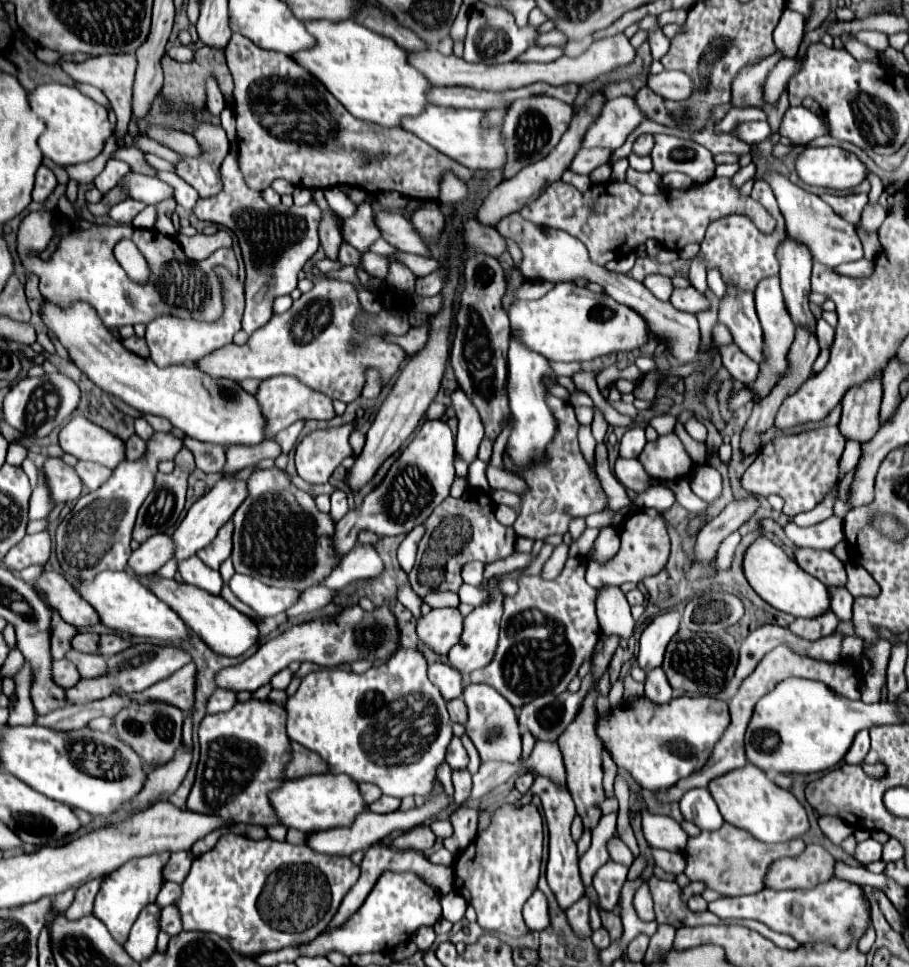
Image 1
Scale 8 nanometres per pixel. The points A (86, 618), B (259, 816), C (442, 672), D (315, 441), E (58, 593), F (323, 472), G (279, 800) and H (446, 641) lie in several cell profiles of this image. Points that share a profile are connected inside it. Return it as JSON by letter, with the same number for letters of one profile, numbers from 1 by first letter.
{"A":1,"B":2,"C":3,"D":4,"E":1,"F":4,"G":5,"H":6}

